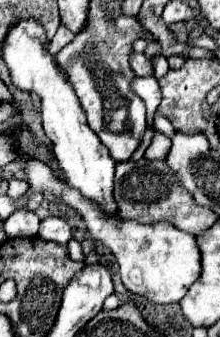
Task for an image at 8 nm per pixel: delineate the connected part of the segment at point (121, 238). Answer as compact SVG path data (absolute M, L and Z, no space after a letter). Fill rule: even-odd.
M36 159L26 161L26 175L28 175L29 190L40 193L50 191L54 195L62 195L64 203L80 211L92 239L100 241L114 253L120 265L122 283L126 285L128 291L146 297L152 303L178 303L186 295L190 285L200 277L202 263L194 235L184 233L176 225L166 221L158 221L150 225L122 221L118 223L118 227L114 227L114 223L106 223L106 219L102 219L102 213L96 207L90 207L90 203L86 203L86 199L82 199L78 191L70 191L70 187L66 187L66 183L60 181L46 163Z

